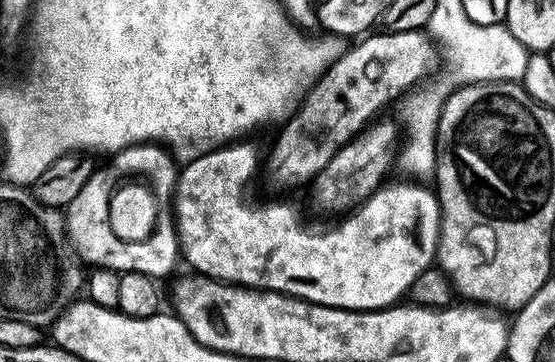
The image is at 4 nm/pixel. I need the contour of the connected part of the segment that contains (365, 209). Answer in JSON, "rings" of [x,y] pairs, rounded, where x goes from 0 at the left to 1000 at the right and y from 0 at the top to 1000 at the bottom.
{"rings":[[[422,392],[418,398],[405,401],[404,409],[386,409],[384,417],[375,420],[373,425],[366,425],[359,436],[351,436],[350,442],[339,445],[332,456],[333,464],[328,470],[326,478],[319,486],[319,533],[312,541],[312,575],[319,583],[319,641],[315,638],[315,660],[323,677],[323,696],[324,704],[330,710],[330,718],[335,718],[337,727],[342,729],[344,738],[350,740],[350,754],[360,757],[364,765],[380,771],[380,773],[398,773],[404,785],[431,785],[438,796],[468,796],[474,807],[508,807],[512,818],[530,818],[532,823],[539,823],[541,829],[551,829],[553,834],[560,834],[562,840],[573,840],[575,845],[596,845],[598,851],[616,851],[618,856],[640,856],[641,862],[659,862],[661,856],[676,856],[677,851],[705,851],[710,848],[724,826],[723,818],[739,804],[742,798],[744,782],[751,776],[757,762],[773,740],[782,738],[786,713],[787,713],[787,671],[791,669],[791,635],[795,633],[795,572],[791,569],[791,558],[787,555],[787,536],[786,528],[778,517],[764,519],[764,506],[759,503],[737,503],[744,508],[701,508],[695,506],[692,514],[681,517],[677,525],[665,533],[663,541],[656,544],[634,577],[638,580],[636,588],[631,591],[629,599],[623,602],[622,610],[616,613],[609,630],[593,630],[587,641],[562,641],[557,630],[548,630],[542,622],[542,597],[539,588],[533,586],[532,577],[526,575],[521,564],[454,564],[452,555],[441,544],[441,517],[447,514],[449,506],[456,497],[456,483],[463,475],[463,420],[459,412],[454,409],[452,401],[441,398],[449,392]]]}

